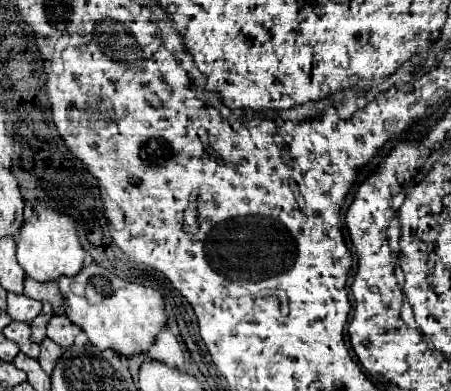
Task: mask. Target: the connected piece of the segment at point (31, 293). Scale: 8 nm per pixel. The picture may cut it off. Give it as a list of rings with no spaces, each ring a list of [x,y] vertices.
[[[31,278],[25,280],[25,296],[39,300],[39,302],[49,302],[53,306],[55,314],[63,314],[65,312],[65,302],[63,302],[63,294],[59,292],[57,282],[49,282],[49,284],[41,284],[41,282],[31,282]]]

